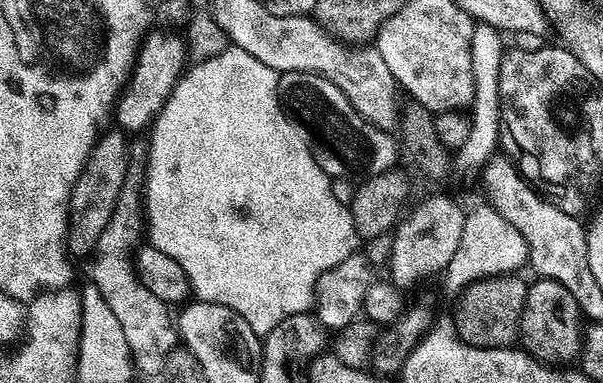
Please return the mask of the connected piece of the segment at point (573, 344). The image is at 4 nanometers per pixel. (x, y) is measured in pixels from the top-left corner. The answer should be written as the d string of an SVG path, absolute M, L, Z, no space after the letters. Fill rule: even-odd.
M537 278L529 286L520 316L519 342L529 356L545 363L568 363L577 358L582 336L582 319L574 295L557 280Z

